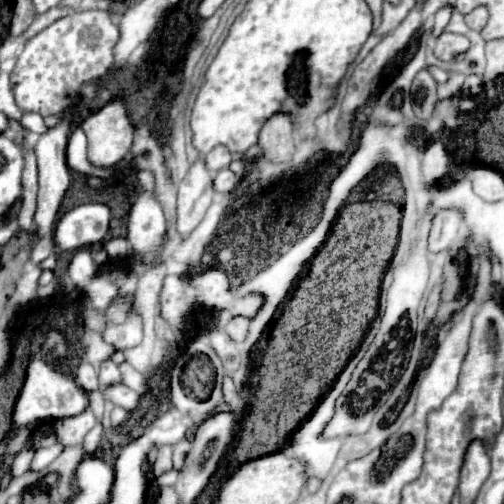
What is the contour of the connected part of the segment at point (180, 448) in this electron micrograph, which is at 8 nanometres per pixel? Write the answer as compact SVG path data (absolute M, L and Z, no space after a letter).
M182 440L180 444L176 444L176 448L174 448L174 469L176 471L182 468L188 450L190 450L190 442L188 442L188 440Z

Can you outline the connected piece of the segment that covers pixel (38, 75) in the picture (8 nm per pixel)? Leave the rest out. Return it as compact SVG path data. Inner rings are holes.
M86 10L72 12L34 38L16 60L16 68L10 74L12 92L22 112L38 112L42 116L60 114L74 106L80 98L80 90L86 82L102 78L114 64L114 46L120 40L120 30L110 12Z

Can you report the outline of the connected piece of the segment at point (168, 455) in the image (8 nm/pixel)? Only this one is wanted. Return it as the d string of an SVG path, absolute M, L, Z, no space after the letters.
M162 446L158 450L158 456L156 456L156 462L152 468L154 468L156 476L172 470L172 446Z

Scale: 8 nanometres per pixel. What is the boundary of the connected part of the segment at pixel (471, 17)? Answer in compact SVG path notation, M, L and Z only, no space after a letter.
M482 8L482 10L476 12L476 14L468 14L468 16L466 16L466 22L468 22L468 26L470 26L472 30L480 32L480 30L486 26L486 22L488 22L488 14L486 14L486 10Z

